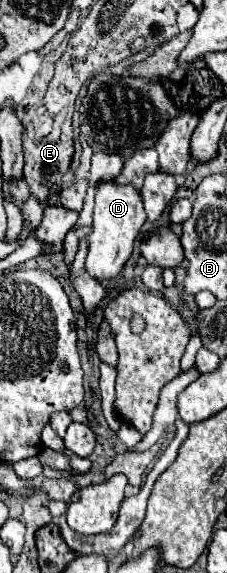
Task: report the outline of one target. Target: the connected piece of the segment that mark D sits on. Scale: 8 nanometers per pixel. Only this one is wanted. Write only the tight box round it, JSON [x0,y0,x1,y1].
[85,182,147,284]

